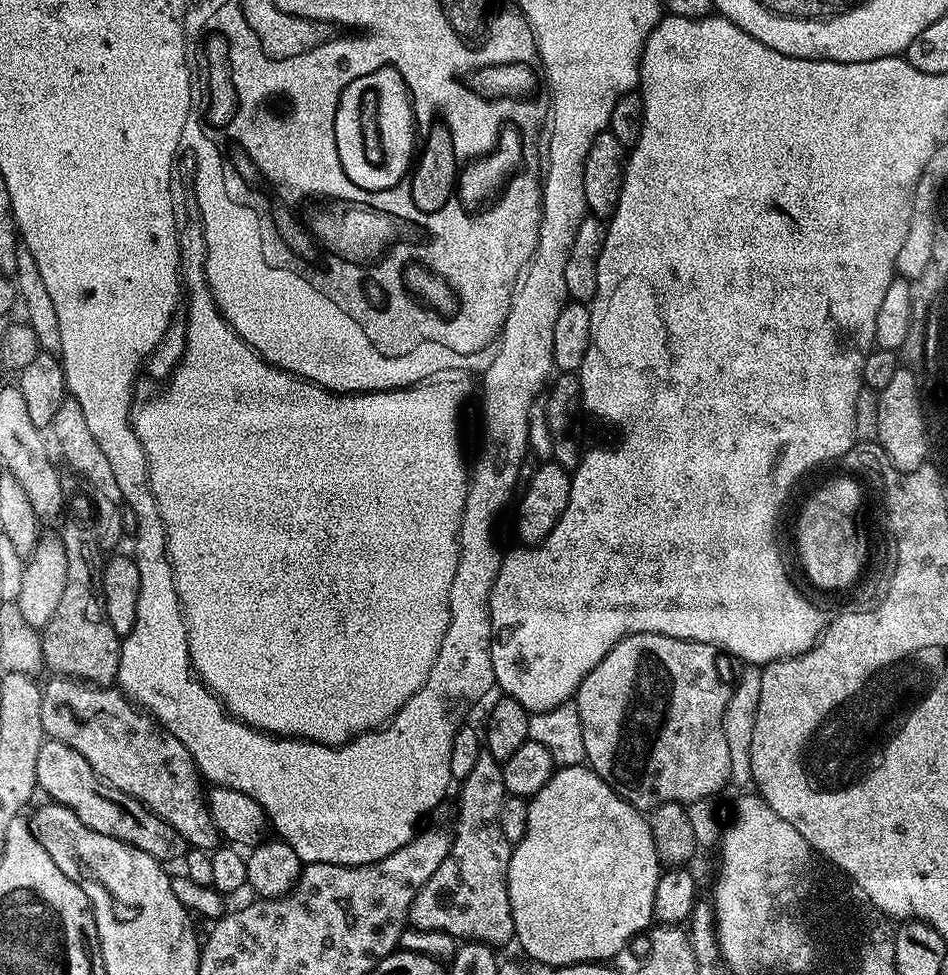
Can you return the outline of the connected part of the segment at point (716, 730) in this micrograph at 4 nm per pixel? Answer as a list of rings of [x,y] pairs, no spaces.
[[[634,634],[633,636],[623,636],[614,647],[606,654],[606,658],[602,658],[602,662],[598,662],[598,666],[594,666],[594,670],[590,670],[590,674],[586,674],[586,678],[578,686],[574,697],[574,703],[577,706],[578,717],[581,718],[582,739],[585,742],[585,754],[587,756],[587,767],[591,768],[596,775],[601,776],[606,783],[612,787],[621,796],[626,803],[632,804],[641,810],[651,810],[662,806],[663,804],[683,804],[685,806],[693,804],[695,800],[706,800],[715,797],[715,792],[720,792],[724,787],[730,784],[730,753],[726,747],[726,734],[722,734],[722,714],[726,710],[726,702],[730,691],[729,685],[720,681],[720,672],[716,669],[716,655],[718,649],[715,644],[707,644],[706,642],[694,642],[693,640],[683,640],[682,638],[670,638],[666,634]]]

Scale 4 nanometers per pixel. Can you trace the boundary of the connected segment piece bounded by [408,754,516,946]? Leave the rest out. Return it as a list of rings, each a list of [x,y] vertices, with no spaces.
[[[481,754],[474,770],[466,774],[459,788],[456,832],[454,828],[442,866],[430,874],[408,907],[408,924],[422,930],[445,932],[460,942],[511,945],[516,934],[508,893],[508,867],[513,845],[500,829],[500,811],[506,795],[501,761]]]

